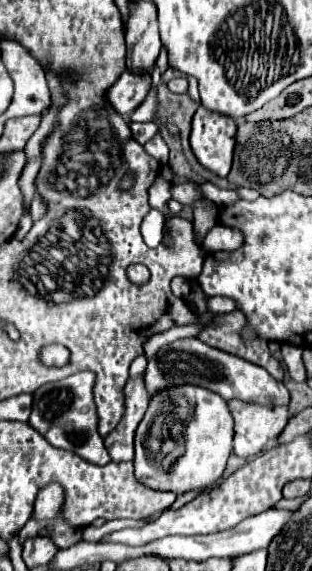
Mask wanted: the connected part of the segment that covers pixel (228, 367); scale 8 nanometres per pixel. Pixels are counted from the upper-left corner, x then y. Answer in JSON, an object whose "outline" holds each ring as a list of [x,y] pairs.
{"outline":[[[182,338],[172,342],[172,356],[154,356],[148,360],[146,372],[144,372],[144,384],[148,396],[154,396],[154,392],[162,392],[162,388],[174,388],[174,386],[204,386],[206,390],[212,390],[220,394],[224,400],[244,400],[252,404],[262,406],[288,406],[290,394],[286,386],[280,380],[274,380],[264,368],[254,366],[248,360],[236,358],[228,352],[210,348],[208,344],[200,342],[198,338]]]}

